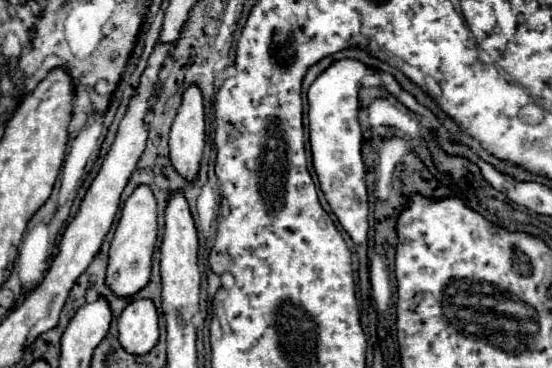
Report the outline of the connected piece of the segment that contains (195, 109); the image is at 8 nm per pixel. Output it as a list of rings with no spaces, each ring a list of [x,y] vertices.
[[[191,85],[185,91],[183,103],[169,133],[169,159],[175,171],[187,181],[195,181],[199,175],[199,163],[205,145],[205,117],[201,91]]]

